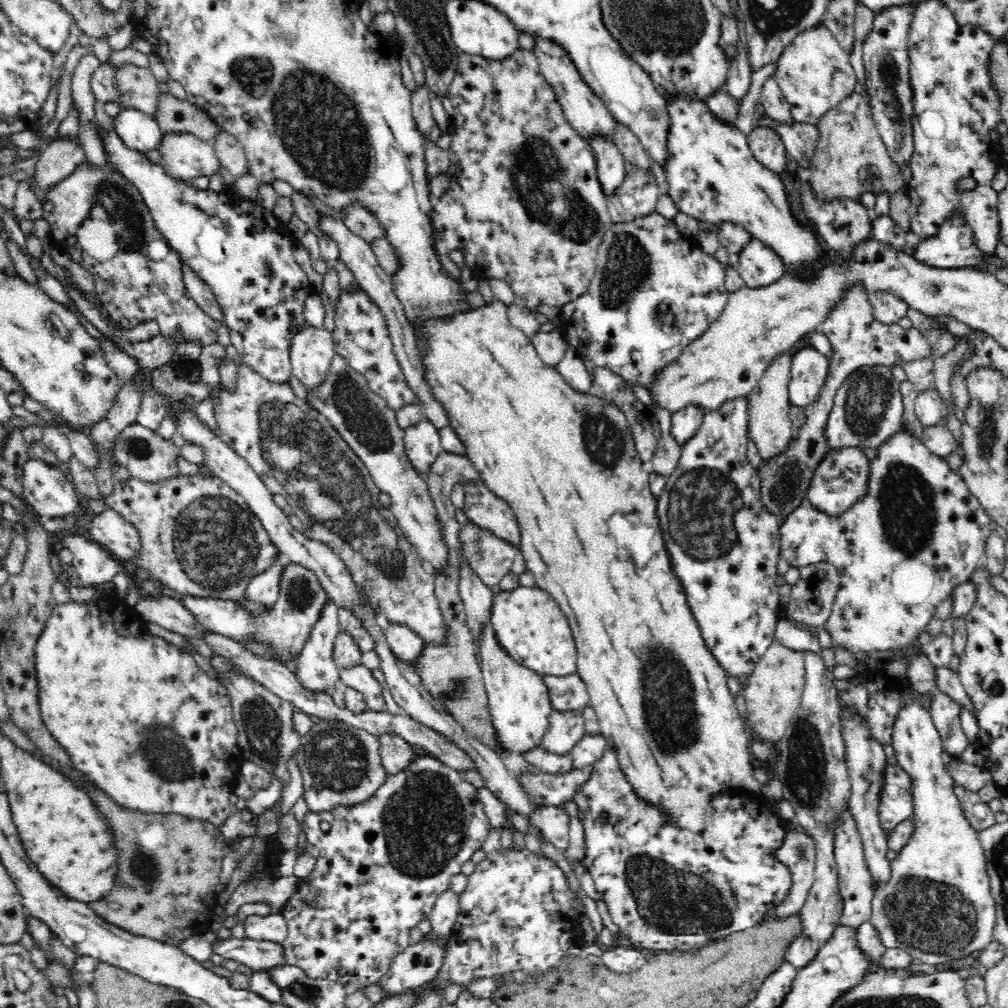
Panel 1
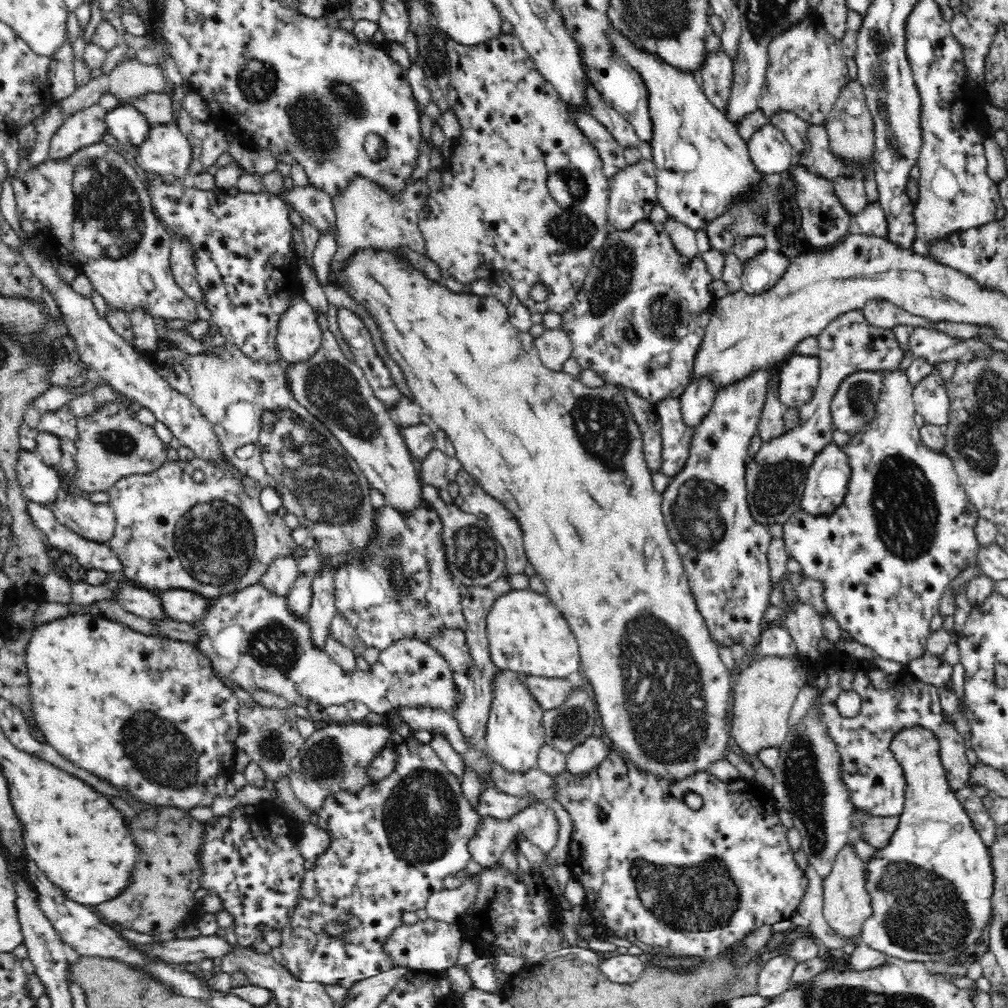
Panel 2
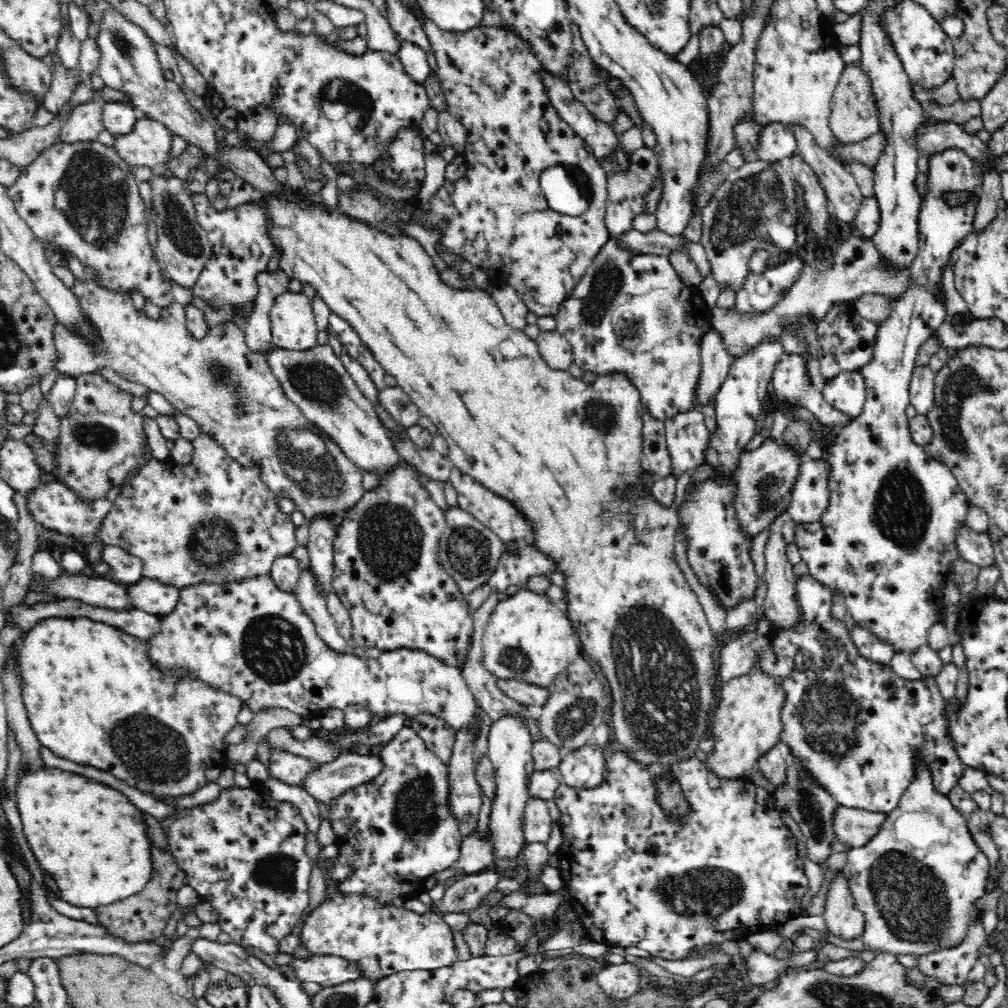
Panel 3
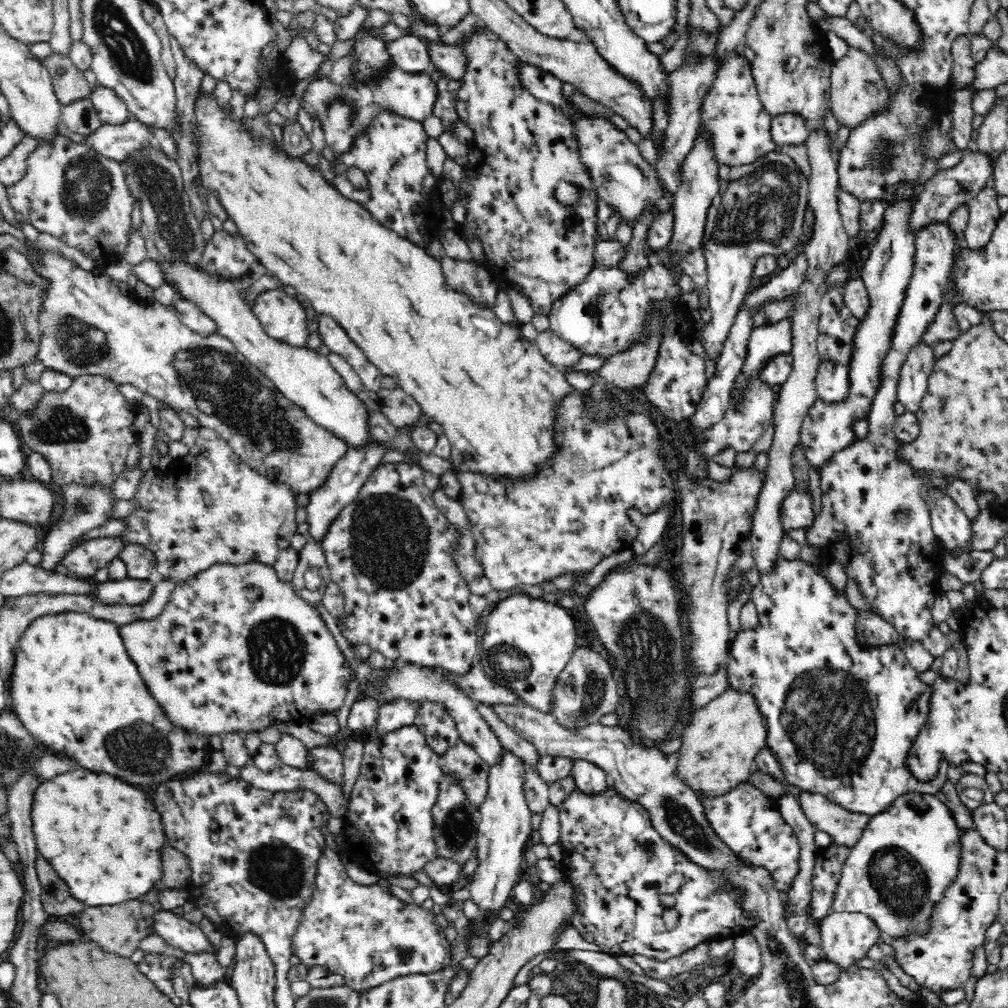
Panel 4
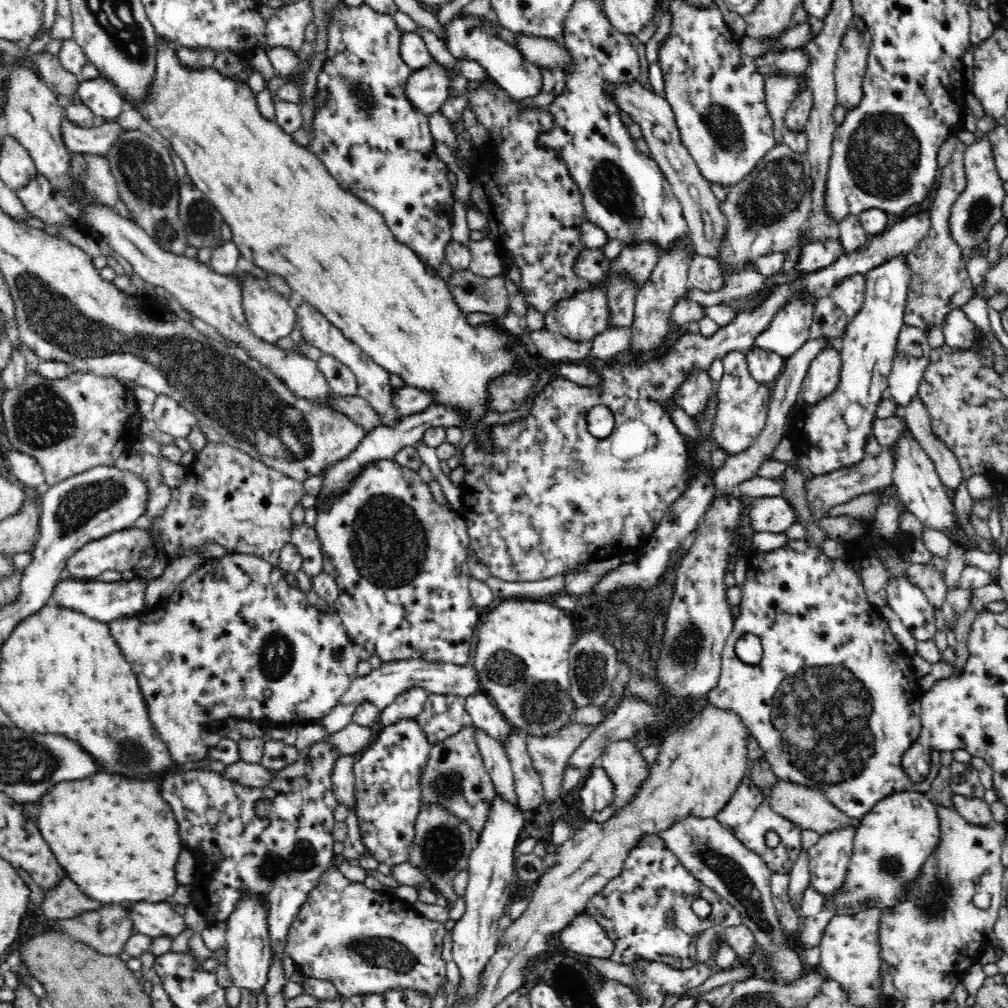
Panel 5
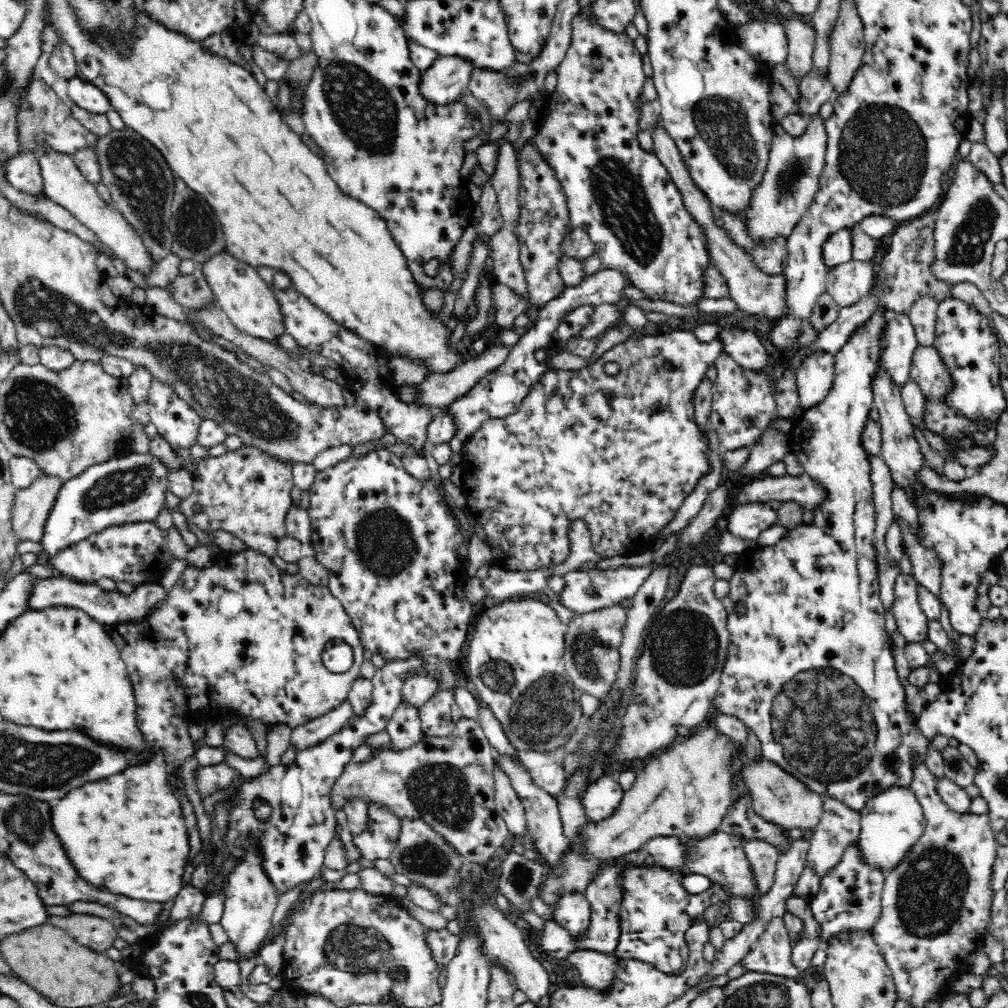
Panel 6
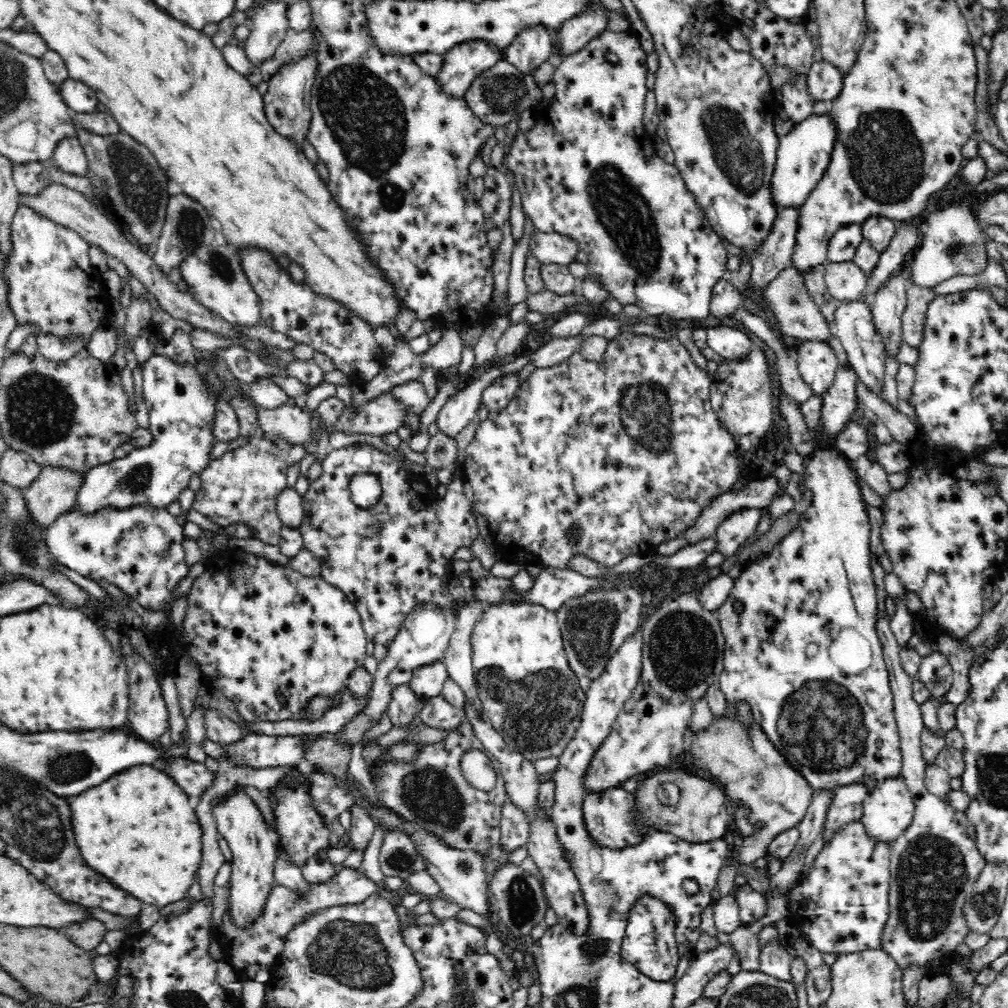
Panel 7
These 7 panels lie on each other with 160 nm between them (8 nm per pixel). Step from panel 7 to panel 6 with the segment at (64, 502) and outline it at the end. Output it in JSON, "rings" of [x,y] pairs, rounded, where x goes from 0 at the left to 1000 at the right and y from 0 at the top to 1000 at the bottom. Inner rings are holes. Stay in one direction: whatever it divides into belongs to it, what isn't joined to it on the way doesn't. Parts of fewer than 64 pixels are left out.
{"rings":[[[43,471],[29,483],[17,485],[11,500],[12,527],[23,538],[40,538],[61,476]]]}

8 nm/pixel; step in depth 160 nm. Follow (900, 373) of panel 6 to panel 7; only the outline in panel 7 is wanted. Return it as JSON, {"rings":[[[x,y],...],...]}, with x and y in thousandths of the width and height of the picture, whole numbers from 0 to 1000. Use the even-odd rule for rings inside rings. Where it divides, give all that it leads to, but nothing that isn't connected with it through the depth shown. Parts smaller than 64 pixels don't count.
{"rings":[[[889,269],[873,290],[861,294],[860,302],[864,306],[866,318],[879,351],[883,357],[887,357],[898,340],[895,327],[895,313],[900,304],[898,276]]]}

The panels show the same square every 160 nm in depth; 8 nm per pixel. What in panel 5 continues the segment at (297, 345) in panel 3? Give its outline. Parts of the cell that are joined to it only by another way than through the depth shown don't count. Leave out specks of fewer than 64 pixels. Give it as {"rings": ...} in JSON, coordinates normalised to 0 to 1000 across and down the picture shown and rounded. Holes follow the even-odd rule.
{"rings":[[[246,276],[241,283],[242,311],[254,333],[268,340],[287,333],[295,319],[286,295],[271,287],[263,276]]]}

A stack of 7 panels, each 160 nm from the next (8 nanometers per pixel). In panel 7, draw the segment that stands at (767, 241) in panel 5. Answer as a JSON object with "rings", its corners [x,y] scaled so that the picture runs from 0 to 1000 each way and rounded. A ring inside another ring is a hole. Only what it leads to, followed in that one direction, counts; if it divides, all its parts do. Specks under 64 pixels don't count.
{"rings":[[[805,113],[795,123],[788,124],[786,131],[772,136],[769,162],[765,173],[764,195],[771,210],[782,206],[794,206],[802,199],[806,188],[810,187],[821,165],[826,143],[829,139],[829,127],[821,118],[821,113]]]}

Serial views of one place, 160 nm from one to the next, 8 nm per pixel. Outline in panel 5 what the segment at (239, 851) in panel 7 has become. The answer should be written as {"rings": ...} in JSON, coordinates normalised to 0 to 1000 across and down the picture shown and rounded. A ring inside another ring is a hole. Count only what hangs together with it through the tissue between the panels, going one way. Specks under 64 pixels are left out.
{"rings":[[[242,889],[237,894],[237,900],[227,915],[224,915],[224,954],[228,964],[228,978],[241,981],[247,988],[253,990],[260,986],[262,978],[266,974],[268,964],[269,935],[266,927],[266,918],[263,910],[263,900],[258,893],[250,892],[250,889]]]}

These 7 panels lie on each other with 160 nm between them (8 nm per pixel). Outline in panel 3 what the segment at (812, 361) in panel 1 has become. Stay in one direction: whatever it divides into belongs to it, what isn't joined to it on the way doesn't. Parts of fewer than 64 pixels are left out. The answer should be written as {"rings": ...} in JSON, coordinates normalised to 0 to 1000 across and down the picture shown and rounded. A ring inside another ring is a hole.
{"rings":[[[778,350],[766,373],[766,379],[764,388],[767,390],[776,401],[786,401],[786,403],[796,403],[796,405],[802,406],[810,413],[811,417],[815,422],[833,425],[842,420],[845,415],[837,413],[835,409],[830,408],[815,391],[815,385],[806,382],[806,374],[804,374],[804,368],[802,368],[802,360],[796,351],[790,350]]]}

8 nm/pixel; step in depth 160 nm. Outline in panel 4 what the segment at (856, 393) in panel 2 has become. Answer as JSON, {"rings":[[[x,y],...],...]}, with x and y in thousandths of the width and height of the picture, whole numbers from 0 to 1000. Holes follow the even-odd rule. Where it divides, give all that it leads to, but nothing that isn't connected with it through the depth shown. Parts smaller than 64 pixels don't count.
{"rings":[[[816,359],[810,371],[811,395],[818,400],[836,400],[844,389],[842,364]]]}

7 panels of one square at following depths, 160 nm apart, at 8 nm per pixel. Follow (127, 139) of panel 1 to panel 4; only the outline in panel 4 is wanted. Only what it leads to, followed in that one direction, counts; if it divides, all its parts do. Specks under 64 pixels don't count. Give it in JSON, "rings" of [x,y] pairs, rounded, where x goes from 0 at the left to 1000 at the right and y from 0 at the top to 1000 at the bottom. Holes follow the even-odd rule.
{"rings":[[[95,85],[89,99],[102,124],[121,124],[130,119],[125,102],[105,87]]]}

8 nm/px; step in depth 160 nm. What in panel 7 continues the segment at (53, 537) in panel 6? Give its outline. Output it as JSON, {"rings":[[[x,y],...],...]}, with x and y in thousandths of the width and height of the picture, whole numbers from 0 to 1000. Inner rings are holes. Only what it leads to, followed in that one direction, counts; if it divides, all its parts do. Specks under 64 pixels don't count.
{"rings":[[[151,353],[141,365],[141,375],[141,394],[147,406],[153,438],[143,444],[134,443],[123,454],[87,465],[69,505],[75,511],[91,512],[99,507],[129,507],[137,503],[161,506],[176,496],[190,472],[196,472],[209,456],[208,446],[214,439],[209,432],[214,399],[203,388],[197,369],[188,361],[177,364],[167,355]]]}

